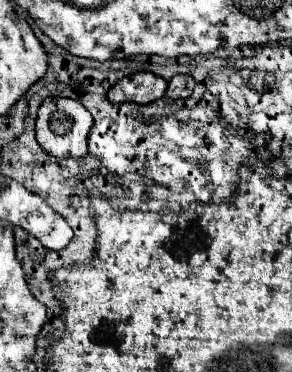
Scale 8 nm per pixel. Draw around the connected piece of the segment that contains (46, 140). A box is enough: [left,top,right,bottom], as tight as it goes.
[37,98,93,158]

